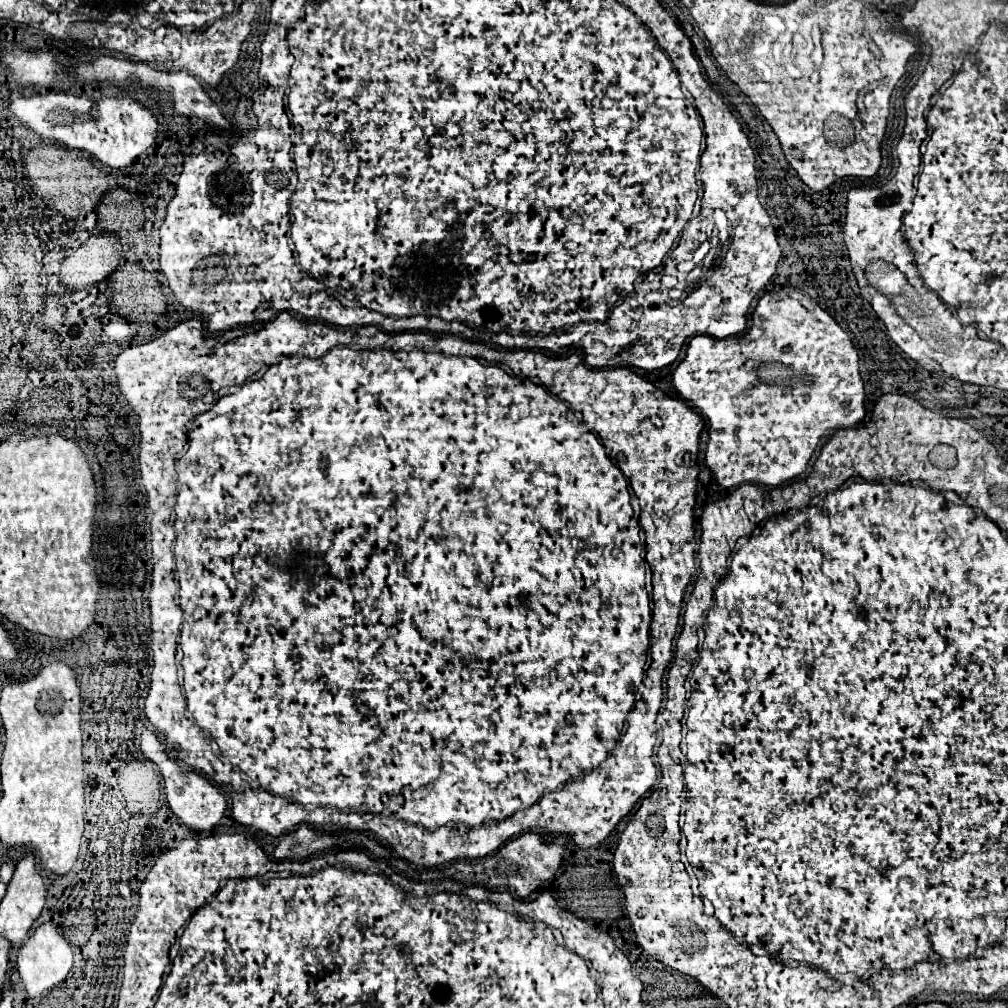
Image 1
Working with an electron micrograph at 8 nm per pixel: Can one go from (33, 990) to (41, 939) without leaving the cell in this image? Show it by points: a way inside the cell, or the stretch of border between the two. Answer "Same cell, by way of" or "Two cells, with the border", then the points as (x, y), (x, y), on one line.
Same cell, by way of (44, 965)

